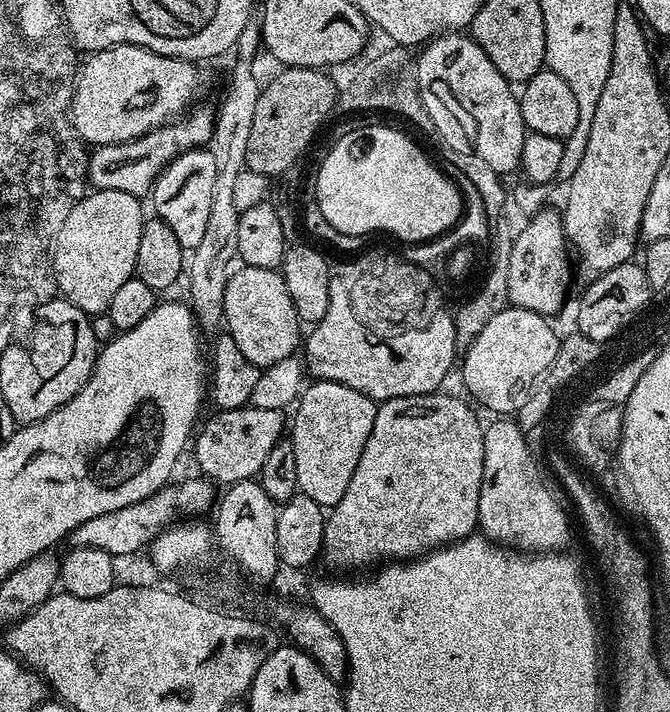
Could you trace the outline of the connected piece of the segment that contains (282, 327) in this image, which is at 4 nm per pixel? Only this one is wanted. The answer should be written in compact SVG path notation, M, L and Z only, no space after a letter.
M245 264L231 273L225 286L223 323L226 325L227 335L234 338L238 350L242 350L242 354L246 354L246 358L250 358L250 362L257 364L261 370L274 366L274 362L282 362L282 358L297 355L302 344L302 325L294 310L294 302L290 302L286 282L275 268Z

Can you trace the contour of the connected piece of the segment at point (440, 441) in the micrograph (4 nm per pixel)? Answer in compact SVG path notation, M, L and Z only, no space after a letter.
M403 396L383 401L377 407L374 418L374 430L370 430L370 438L366 438L366 446L362 450L362 458L358 458L358 466L354 470L354 478L350 478L350 486L346 486L346 494L327 513L324 522L323 559L328 559L336 568L364 568L367 564L379 565L381 562L411 562L419 557L427 556L438 548L447 548L458 540L465 540L478 528L478 494L482 490L482 462L484 461L484 428L480 420L456 396Z

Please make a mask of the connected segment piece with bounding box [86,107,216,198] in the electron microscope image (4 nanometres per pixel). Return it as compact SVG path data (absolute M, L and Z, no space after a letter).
M194 108L144 136L121 144L102 144L93 147L86 165L87 183L92 184L91 187L96 190L122 190L137 198L147 197L156 182L156 177L164 171L171 160L177 160L184 152L193 152L196 148L204 148L210 144L216 124L213 109Z

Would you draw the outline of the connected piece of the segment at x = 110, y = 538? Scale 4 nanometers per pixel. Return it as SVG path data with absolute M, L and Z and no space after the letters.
M195 475L189 480L182 481L181 484L176 484L177 482L165 484L142 502L122 506L122 510L98 514L98 518L82 522L82 526L78 526L70 534L71 547L106 550L113 558L132 556L139 548L147 549L153 540L160 537L165 528L171 528L181 518L204 518L208 511L208 515L213 511L217 503L218 488L213 481L203 475Z

